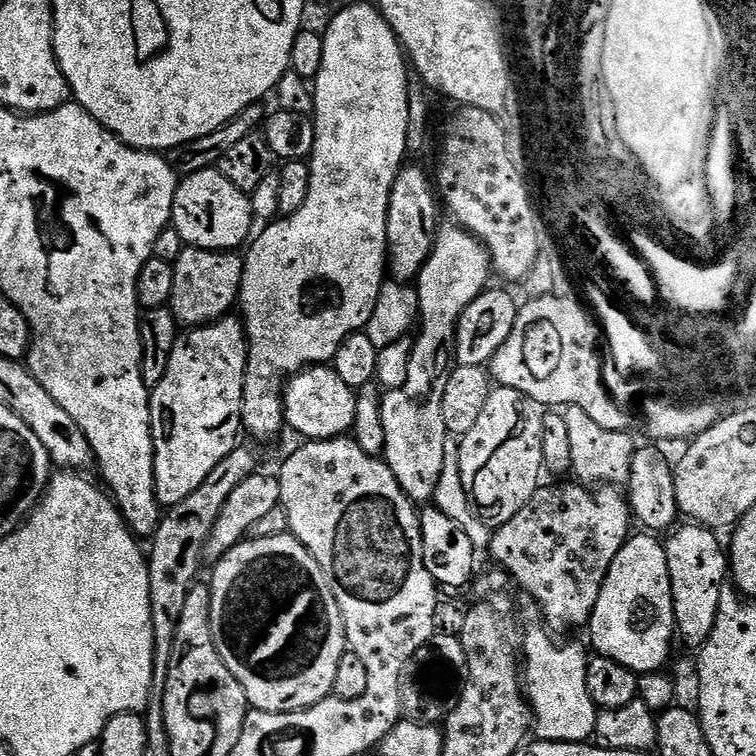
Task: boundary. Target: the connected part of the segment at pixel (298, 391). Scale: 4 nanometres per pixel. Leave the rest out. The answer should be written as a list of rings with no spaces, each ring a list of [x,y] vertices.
[[[309,366],[287,381],[282,393],[284,398],[284,422],[305,441],[332,440],[335,436],[351,433],[356,409],[356,392],[342,378],[338,378],[331,366]]]

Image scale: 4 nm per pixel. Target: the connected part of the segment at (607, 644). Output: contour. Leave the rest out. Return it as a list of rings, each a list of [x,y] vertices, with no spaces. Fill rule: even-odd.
[[[629,535],[618,550],[604,579],[586,632],[592,635],[590,648],[597,656],[614,658],[634,673],[659,672],[672,652],[672,636],[677,635],[670,570],[666,550],[655,535]]]

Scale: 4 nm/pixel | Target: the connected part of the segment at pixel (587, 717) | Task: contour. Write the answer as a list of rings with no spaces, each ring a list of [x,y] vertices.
[[[547,627],[532,628],[522,636],[522,688],[532,707],[534,736],[536,740],[550,742],[566,742],[567,744],[583,744],[593,739],[596,731],[596,703],[590,698],[590,690],[586,690],[586,666],[590,659],[587,647],[580,644],[559,644]]]

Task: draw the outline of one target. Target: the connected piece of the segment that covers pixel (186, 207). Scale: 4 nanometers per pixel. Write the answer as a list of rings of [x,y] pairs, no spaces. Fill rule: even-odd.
[[[216,168],[190,174],[177,183],[171,227],[182,234],[184,243],[189,248],[215,252],[239,249],[239,244],[243,245],[253,235],[254,217],[249,197],[249,193],[238,190],[238,186],[234,186],[234,182],[230,182],[230,178],[226,178]]]

